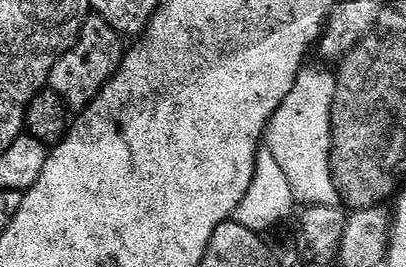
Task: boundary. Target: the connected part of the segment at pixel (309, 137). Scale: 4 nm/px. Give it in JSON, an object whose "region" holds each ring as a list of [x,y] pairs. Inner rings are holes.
{"region":[[[301,67],[290,94],[286,94],[282,106],[278,106],[278,110],[270,118],[263,143],[266,150],[274,154],[274,162],[282,166],[282,174],[286,174],[286,182],[290,182],[293,197],[301,205],[321,204],[324,207],[337,207],[341,199],[332,177],[332,104],[336,101],[336,78],[331,71],[328,73],[324,68],[308,67]]]}

